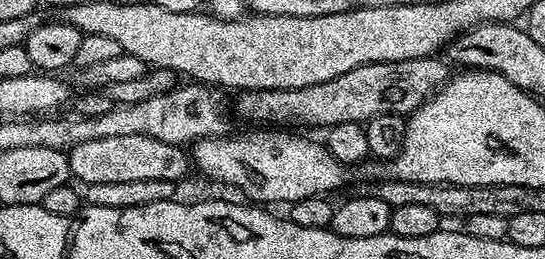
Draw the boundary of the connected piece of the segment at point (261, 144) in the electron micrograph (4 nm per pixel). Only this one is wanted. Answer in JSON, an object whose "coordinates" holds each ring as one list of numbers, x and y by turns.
{"coordinates":[[251,129,248,135,234,135,234,133,228,133,226,135,216,135,213,139,206,140,203,152,199,155,199,171,203,175,208,175,211,179,216,179,219,183,228,183,231,187,236,187,239,191,244,191,248,195,248,200,254,201,259,205,271,205,267,203,284,203,284,205,290,205,301,201,305,197,313,197,314,195,326,196,327,191,333,191,337,187,341,186,346,181,347,175,345,172,344,164,338,163,333,157,333,153,329,153,329,149,319,140,319,143,315,139,306,139,303,135,290,135,290,130,287,129]]}

